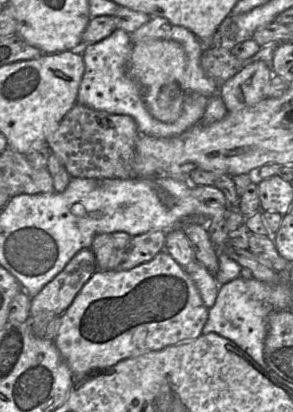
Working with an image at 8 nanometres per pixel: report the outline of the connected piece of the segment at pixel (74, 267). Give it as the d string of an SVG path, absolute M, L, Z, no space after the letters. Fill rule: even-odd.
M82 249L42 290L30 299L30 317L42 313L62 315L96 271L93 251Z

